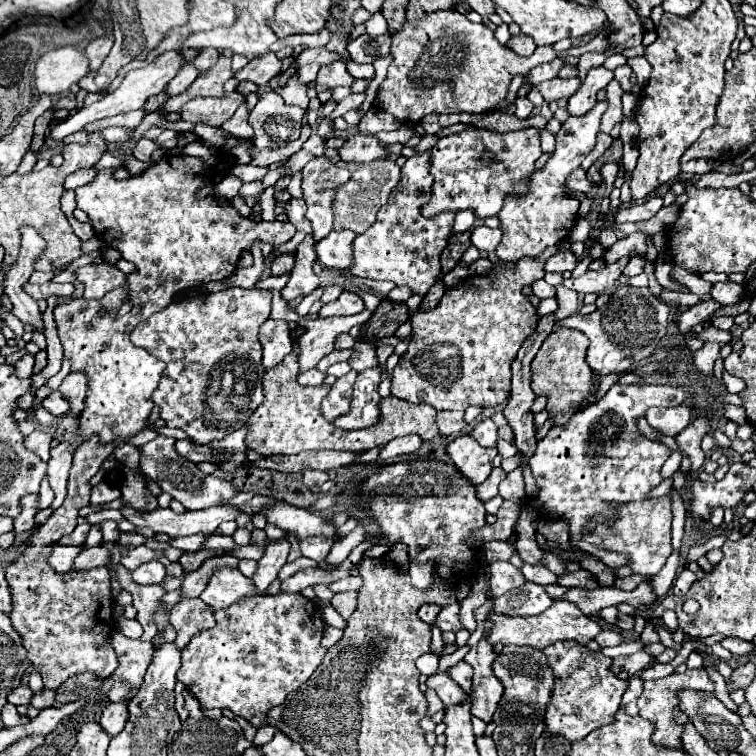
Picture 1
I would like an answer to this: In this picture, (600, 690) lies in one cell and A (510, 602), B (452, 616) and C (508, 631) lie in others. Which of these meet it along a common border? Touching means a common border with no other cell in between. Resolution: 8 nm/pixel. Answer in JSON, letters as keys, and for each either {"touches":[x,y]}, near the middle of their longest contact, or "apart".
{"A":"apart","B":"apart","C":{"touches":[566,639]}}

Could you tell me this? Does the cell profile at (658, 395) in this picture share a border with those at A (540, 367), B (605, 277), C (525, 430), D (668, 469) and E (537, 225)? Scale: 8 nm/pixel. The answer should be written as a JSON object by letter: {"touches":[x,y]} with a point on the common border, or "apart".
{"A":{"touches":[567,420]},"B":"apart","C":{"touches":[534,451]},"D":{"touches":[662,466]},"E":"apart"}

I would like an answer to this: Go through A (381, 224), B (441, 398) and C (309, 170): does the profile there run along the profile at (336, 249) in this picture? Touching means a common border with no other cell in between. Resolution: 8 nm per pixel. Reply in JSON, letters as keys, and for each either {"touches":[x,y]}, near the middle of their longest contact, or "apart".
{"A":{"touches":[352,252]},"B":"apart","C":{"touches":[322,237]}}

